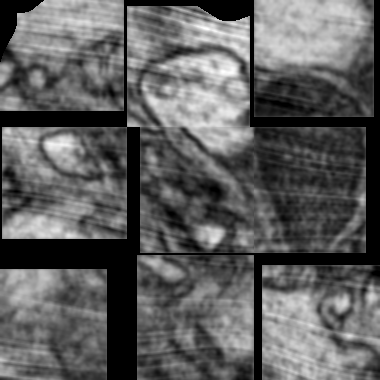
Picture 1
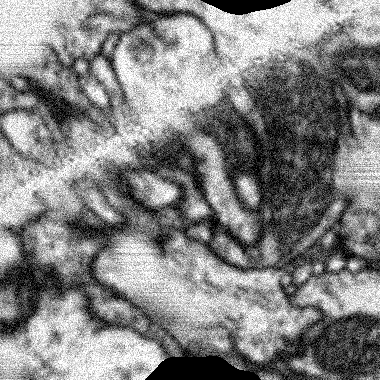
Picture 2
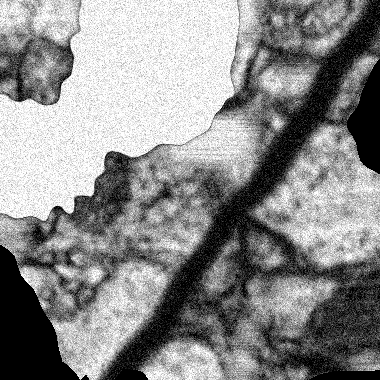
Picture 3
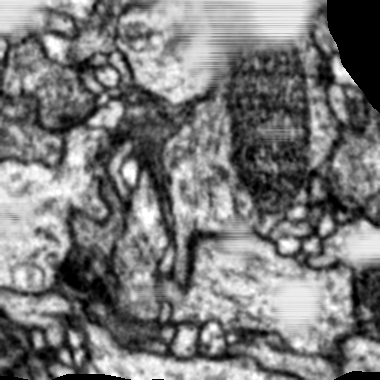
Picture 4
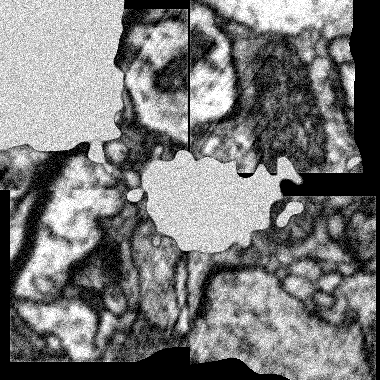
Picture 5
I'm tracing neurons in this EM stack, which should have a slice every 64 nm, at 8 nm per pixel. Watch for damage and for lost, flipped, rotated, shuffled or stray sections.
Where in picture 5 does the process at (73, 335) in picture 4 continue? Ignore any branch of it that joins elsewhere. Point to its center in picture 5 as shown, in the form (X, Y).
(109, 324)

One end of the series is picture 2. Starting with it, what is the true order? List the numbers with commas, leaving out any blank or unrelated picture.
2, 1, 4, 5, 3

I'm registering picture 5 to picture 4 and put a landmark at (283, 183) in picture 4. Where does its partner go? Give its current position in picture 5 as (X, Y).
(303, 225)

